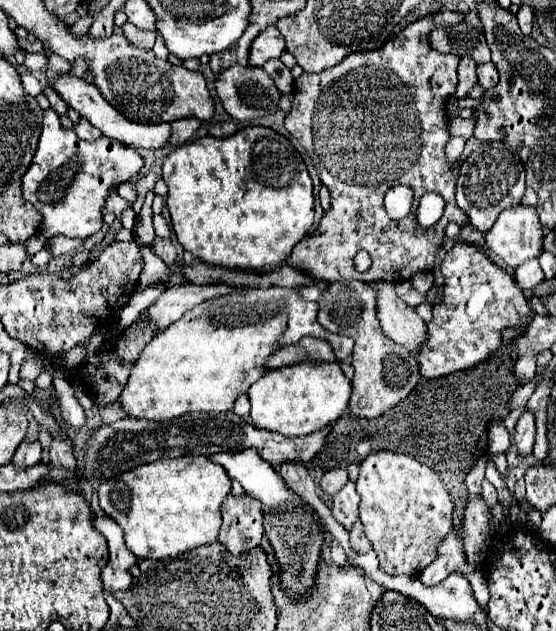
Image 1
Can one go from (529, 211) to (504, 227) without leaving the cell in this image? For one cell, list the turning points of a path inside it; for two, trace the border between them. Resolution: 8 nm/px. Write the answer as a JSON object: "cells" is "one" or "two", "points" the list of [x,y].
{"cells":"one","points":[[502,225]]}

